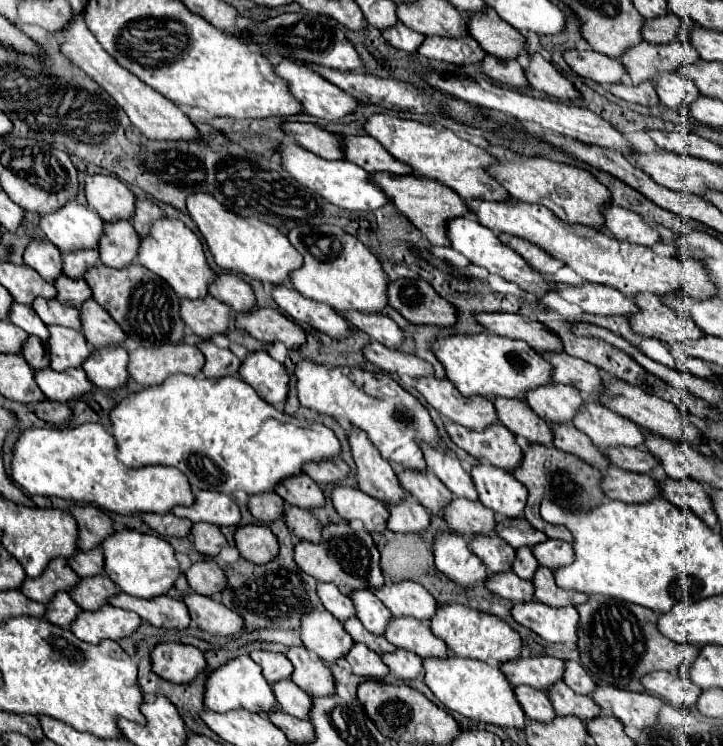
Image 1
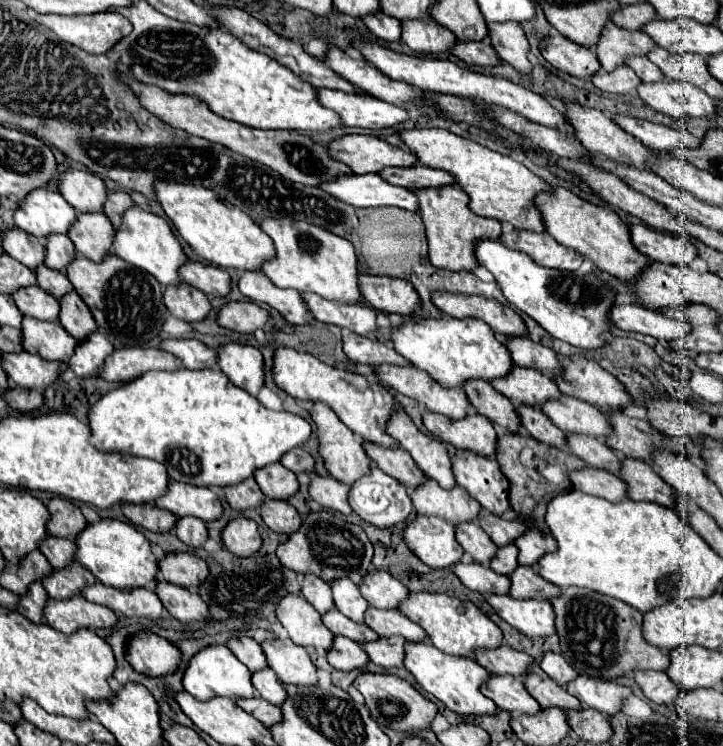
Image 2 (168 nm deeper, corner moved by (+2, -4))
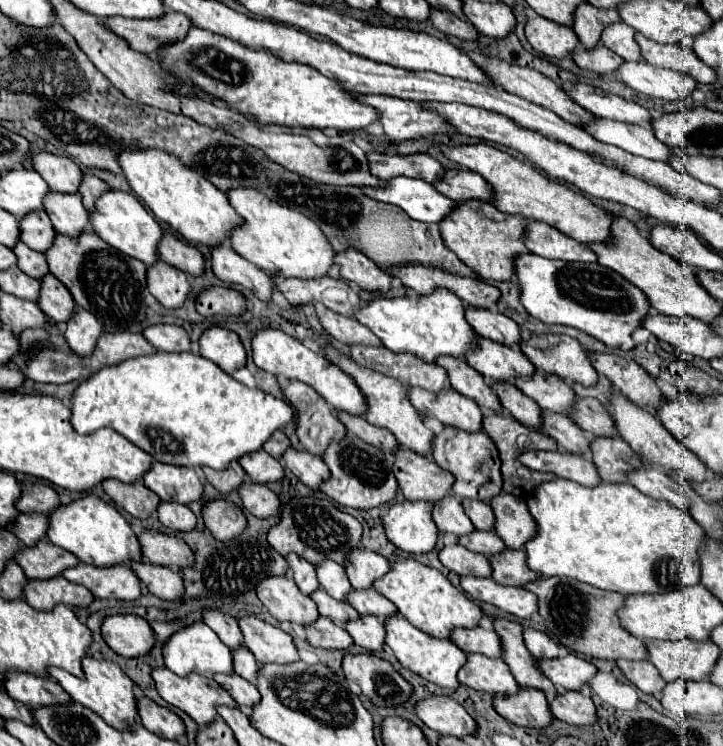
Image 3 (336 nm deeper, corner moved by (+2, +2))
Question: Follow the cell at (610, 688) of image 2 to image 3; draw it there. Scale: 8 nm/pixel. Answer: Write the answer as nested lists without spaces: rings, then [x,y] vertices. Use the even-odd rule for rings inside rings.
[[[563,653],[557,659],[537,661],[541,671],[553,681],[555,687],[569,689],[569,691],[585,691],[591,679],[597,675],[597,667],[573,653]]]

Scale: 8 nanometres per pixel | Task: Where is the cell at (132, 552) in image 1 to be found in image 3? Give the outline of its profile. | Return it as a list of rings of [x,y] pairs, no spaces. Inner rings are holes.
[[[87,495],[71,505],[61,505],[49,519],[49,541],[61,549],[71,551],[79,561],[95,567],[115,567],[141,561],[141,543],[137,541],[131,525],[109,503]]]

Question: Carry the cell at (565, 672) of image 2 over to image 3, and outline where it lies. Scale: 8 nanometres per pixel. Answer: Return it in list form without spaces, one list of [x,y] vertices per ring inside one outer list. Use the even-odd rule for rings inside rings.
[[[523,627],[523,637],[525,637],[525,645],[533,653],[533,657],[537,657],[537,659],[557,659],[559,657],[559,645],[543,631]]]

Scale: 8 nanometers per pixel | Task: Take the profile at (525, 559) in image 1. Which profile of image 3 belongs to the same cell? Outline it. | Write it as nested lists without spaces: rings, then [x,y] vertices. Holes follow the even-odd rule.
[[[473,531],[471,535],[465,535],[465,537],[459,537],[459,543],[463,547],[467,547],[469,551],[473,553],[481,553],[485,557],[493,557],[497,553],[503,553],[505,551],[505,543],[501,541],[501,537],[497,537],[497,533],[493,531]]]

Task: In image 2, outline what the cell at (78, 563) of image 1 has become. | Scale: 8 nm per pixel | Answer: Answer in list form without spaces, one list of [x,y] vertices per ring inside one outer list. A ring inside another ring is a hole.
[[[49,535],[47,539],[43,539],[37,549],[47,557],[47,561],[55,567],[61,569],[67,563],[73,561],[73,551],[75,551],[75,543],[71,543],[69,539],[61,539],[61,537],[53,537]]]

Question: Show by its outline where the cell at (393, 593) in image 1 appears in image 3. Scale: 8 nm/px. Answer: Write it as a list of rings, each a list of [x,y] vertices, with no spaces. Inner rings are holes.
[[[355,549],[345,563],[345,571],[355,589],[371,589],[373,581],[385,577],[389,569],[391,569],[389,561],[369,549],[363,549],[363,551]]]

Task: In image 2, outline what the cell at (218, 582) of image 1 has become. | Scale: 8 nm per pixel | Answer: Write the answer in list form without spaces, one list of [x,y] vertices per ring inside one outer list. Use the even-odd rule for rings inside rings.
[[[165,553],[159,561],[165,581],[181,587],[197,587],[209,575],[207,563],[193,553]]]

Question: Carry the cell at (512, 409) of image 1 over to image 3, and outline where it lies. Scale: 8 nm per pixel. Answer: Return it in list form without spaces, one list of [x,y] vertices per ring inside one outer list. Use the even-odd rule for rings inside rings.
[[[439,357],[437,365],[441,365],[451,381],[451,387],[459,391],[461,395],[473,399],[479,407],[487,411],[501,413],[501,403],[497,401],[497,395],[489,389],[485,379],[461,357]]]

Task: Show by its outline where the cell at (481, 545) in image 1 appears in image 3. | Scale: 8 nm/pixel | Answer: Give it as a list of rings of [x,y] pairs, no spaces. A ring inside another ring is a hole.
[[[453,495],[435,503],[433,521],[435,521],[435,525],[439,527],[441,533],[453,533],[455,537],[469,535],[469,533],[475,531],[469,517],[465,515],[461,503]]]

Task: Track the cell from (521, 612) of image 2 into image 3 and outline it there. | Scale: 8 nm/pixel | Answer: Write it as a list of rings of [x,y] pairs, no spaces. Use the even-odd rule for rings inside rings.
[[[461,577],[461,587],[477,601],[491,603],[505,613],[515,615],[517,619],[531,619],[539,611],[537,595],[523,587],[505,587],[493,579],[479,577]]]

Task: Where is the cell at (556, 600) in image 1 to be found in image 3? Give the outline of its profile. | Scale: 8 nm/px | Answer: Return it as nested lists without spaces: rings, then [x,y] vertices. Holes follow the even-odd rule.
[[[505,549],[505,553],[501,553],[497,557],[489,557],[489,561],[491,561],[491,567],[493,567],[493,579],[501,585],[523,587],[527,583],[541,579],[539,573],[533,573],[527,567],[523,549],[519,549],[519,551]]]

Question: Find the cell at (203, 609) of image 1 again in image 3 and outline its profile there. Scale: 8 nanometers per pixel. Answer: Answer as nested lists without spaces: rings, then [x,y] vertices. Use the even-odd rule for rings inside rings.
[[[151,563],[131,565],[141,583],[149,593],[157,595],[163,601],[181,601],[183,599],[183,577],[169,567],[159,567]]]

